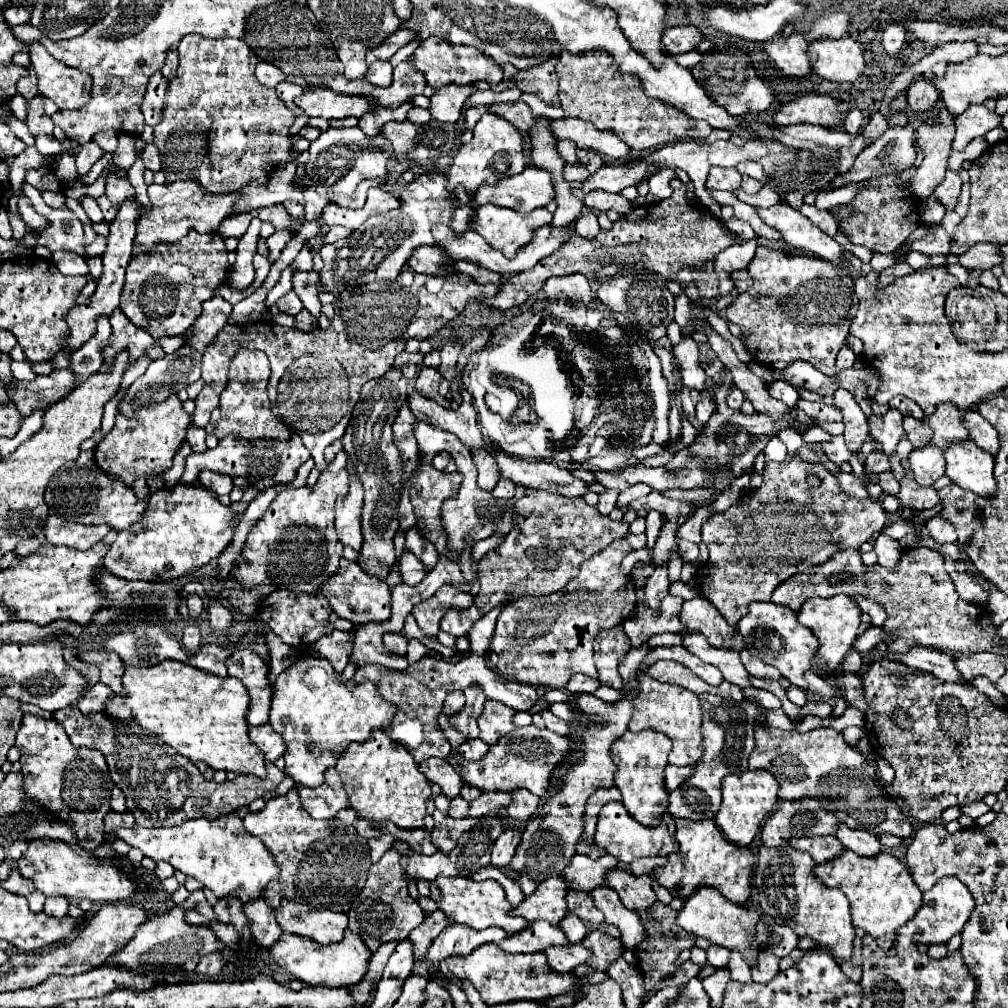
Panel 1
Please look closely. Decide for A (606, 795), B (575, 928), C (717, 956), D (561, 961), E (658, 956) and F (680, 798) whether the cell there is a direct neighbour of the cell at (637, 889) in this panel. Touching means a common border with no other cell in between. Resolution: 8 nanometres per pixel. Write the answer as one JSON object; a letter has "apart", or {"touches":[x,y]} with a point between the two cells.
{"A":"apart","B":"apart","C":"apart","D":"apart","E":{"touches":[647,908]},"F":"apart"}

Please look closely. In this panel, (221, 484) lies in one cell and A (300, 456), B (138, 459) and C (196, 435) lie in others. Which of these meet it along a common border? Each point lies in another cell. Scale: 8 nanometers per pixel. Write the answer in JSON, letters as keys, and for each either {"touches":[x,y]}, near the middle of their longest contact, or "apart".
{"A":{"touches":[215,471]},"B":"apart","C":"apart"}

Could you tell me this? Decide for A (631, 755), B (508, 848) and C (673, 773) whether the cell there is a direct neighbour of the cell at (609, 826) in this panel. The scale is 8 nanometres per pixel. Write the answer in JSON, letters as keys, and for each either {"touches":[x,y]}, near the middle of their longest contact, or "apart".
{"A":{"touches":[636,819]},"B":"apart","C":"apart"}

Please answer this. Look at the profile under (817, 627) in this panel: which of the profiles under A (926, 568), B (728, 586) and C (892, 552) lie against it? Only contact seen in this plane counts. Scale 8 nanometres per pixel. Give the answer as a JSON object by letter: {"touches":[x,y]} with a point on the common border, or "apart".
{"A":{"touches":[824,598]},"B":"apart","C":"apart"}

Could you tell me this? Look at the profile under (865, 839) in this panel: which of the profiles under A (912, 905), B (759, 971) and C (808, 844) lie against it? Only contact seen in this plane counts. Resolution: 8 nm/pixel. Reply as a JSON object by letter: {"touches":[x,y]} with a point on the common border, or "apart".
{"A":{"touches":[861,854]},"B":"apart","C":{"touches":[839,841]}}

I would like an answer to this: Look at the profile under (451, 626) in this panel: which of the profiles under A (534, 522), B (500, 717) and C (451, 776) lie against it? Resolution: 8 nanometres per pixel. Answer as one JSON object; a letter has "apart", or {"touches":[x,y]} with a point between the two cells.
{"A":{"touches":[480,608]},"B":"apart","C":"apart"}

